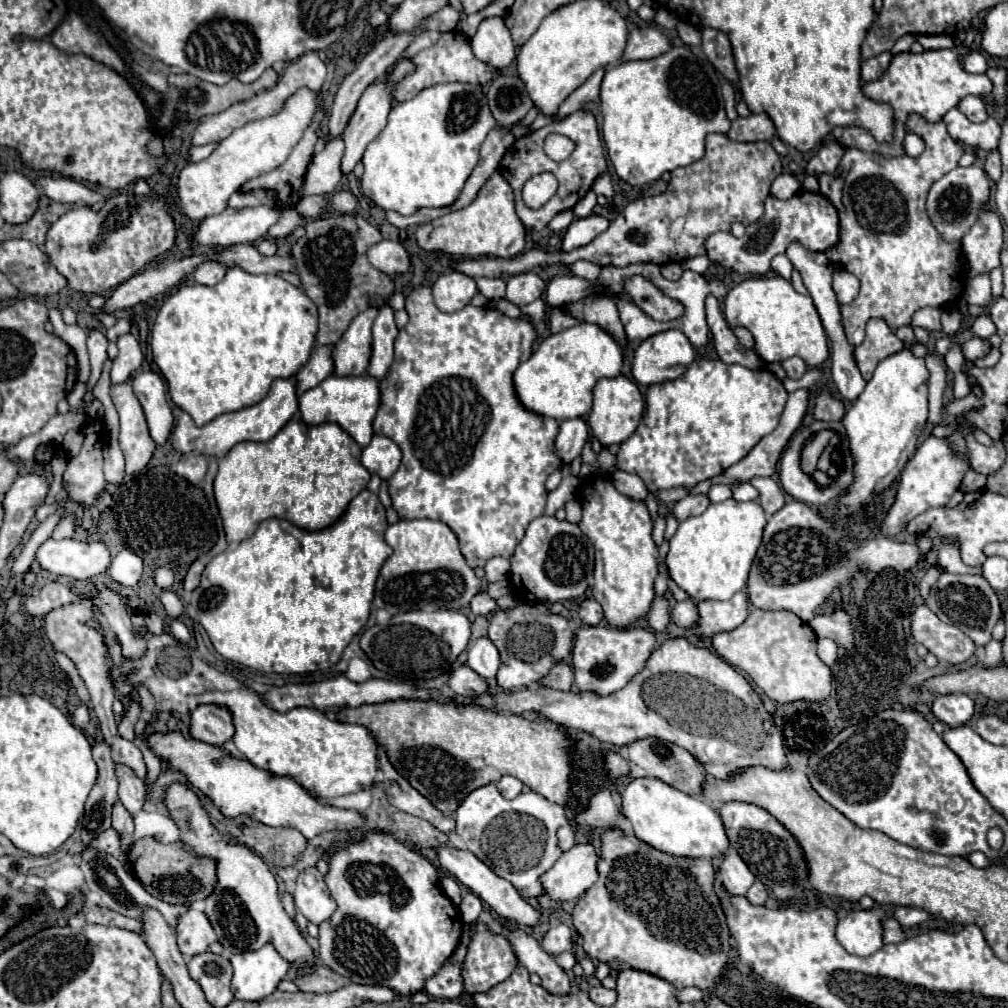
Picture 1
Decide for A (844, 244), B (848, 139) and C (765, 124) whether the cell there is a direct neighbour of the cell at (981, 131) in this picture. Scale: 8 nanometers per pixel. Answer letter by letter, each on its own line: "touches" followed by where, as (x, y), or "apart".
A: touches (950, 134)
B: touches (948, 111)
C: apart

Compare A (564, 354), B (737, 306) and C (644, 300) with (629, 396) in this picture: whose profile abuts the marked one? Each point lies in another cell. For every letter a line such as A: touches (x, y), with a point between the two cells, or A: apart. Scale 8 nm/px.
A: touches (594, 388)
B: apart
C: apart

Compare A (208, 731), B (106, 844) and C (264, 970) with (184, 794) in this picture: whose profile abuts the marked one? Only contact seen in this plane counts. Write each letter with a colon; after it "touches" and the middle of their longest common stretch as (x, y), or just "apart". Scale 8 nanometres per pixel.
A: apart
B: apart
C: touches (261, 947)

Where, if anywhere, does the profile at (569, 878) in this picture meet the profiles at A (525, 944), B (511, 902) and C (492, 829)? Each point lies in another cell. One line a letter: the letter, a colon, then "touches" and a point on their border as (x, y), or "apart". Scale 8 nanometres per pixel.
A: apart
B: apart
C: touches (546, 871)

